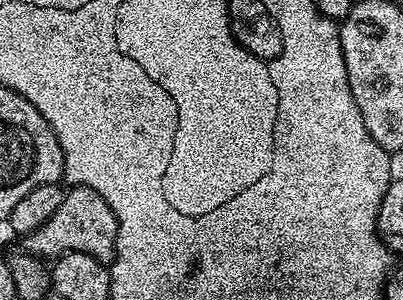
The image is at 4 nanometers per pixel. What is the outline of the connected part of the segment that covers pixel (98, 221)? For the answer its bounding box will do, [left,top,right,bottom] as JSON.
[23,186,118,264]

